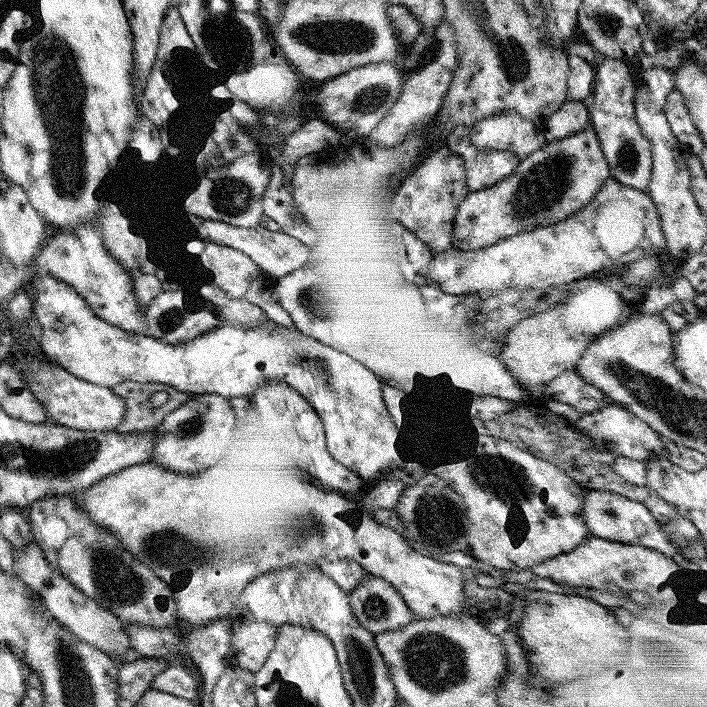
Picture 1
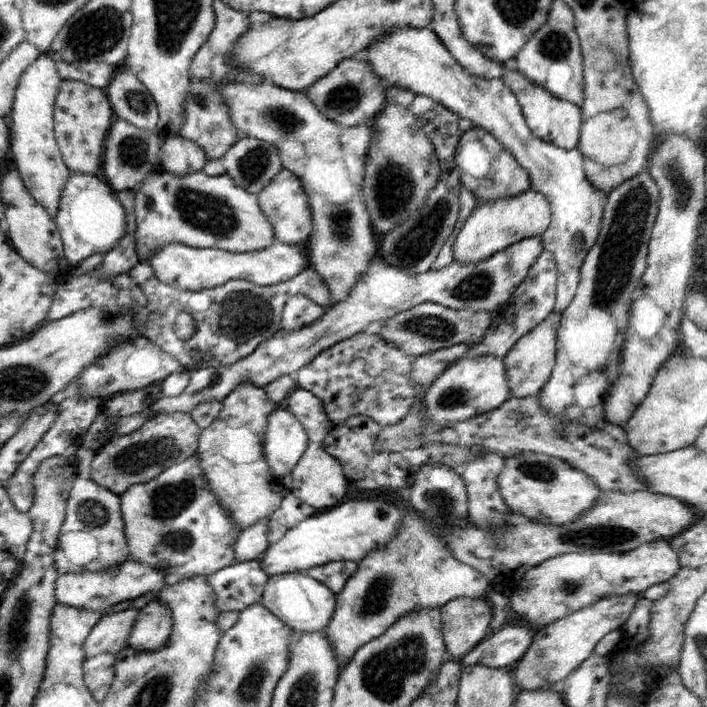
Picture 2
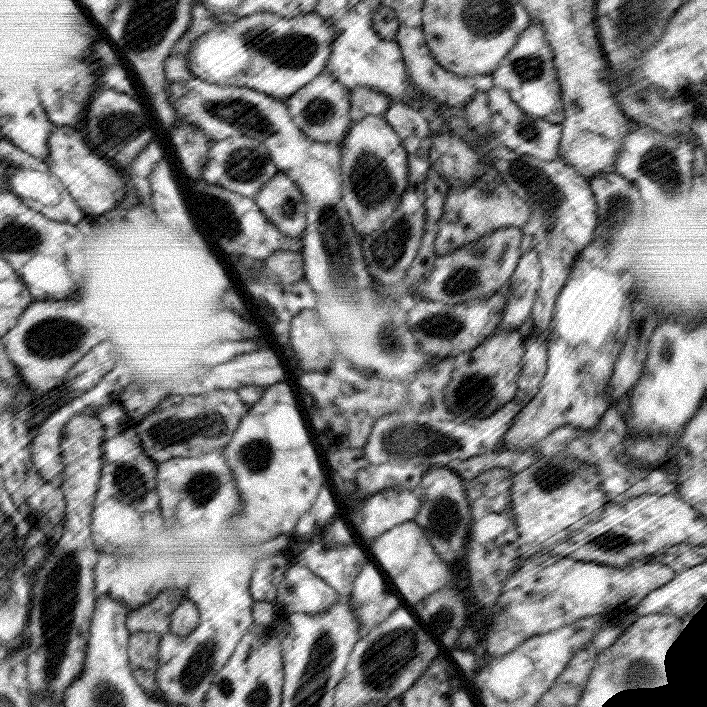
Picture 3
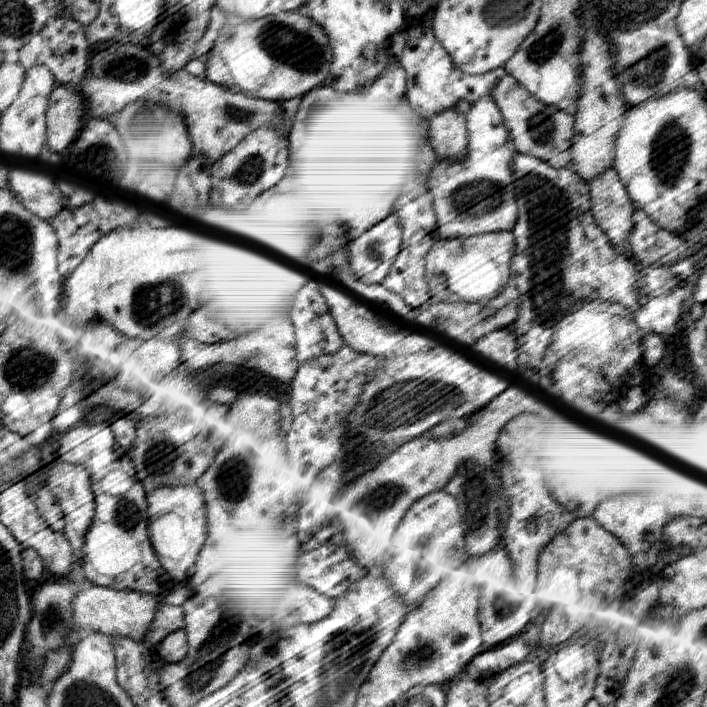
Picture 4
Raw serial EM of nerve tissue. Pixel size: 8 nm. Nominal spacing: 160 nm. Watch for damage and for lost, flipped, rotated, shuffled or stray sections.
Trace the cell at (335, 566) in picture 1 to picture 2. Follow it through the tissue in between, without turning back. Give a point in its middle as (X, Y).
(334, 576)

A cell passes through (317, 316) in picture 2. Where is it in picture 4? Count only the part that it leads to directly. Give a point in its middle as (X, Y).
(315, 331)

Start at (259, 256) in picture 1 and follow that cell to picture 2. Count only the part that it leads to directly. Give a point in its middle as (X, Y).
(488, 229)

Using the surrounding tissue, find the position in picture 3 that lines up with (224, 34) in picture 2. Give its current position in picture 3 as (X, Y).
(204, 33)

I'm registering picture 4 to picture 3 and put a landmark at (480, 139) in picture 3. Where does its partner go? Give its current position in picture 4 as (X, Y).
(484, 140)

